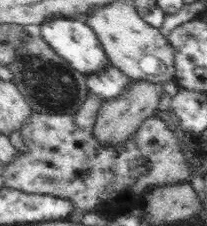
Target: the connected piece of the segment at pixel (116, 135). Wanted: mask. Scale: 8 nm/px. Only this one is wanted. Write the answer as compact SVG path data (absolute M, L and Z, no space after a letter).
M132 80L129 86L118 97L111 100L104 100L101 103L100 111L96 115L92 134L98 142L116 145L129 138L140 126L141 123L152 117L158 111L160 99L164 95L162 84L152 83L144 80Z

